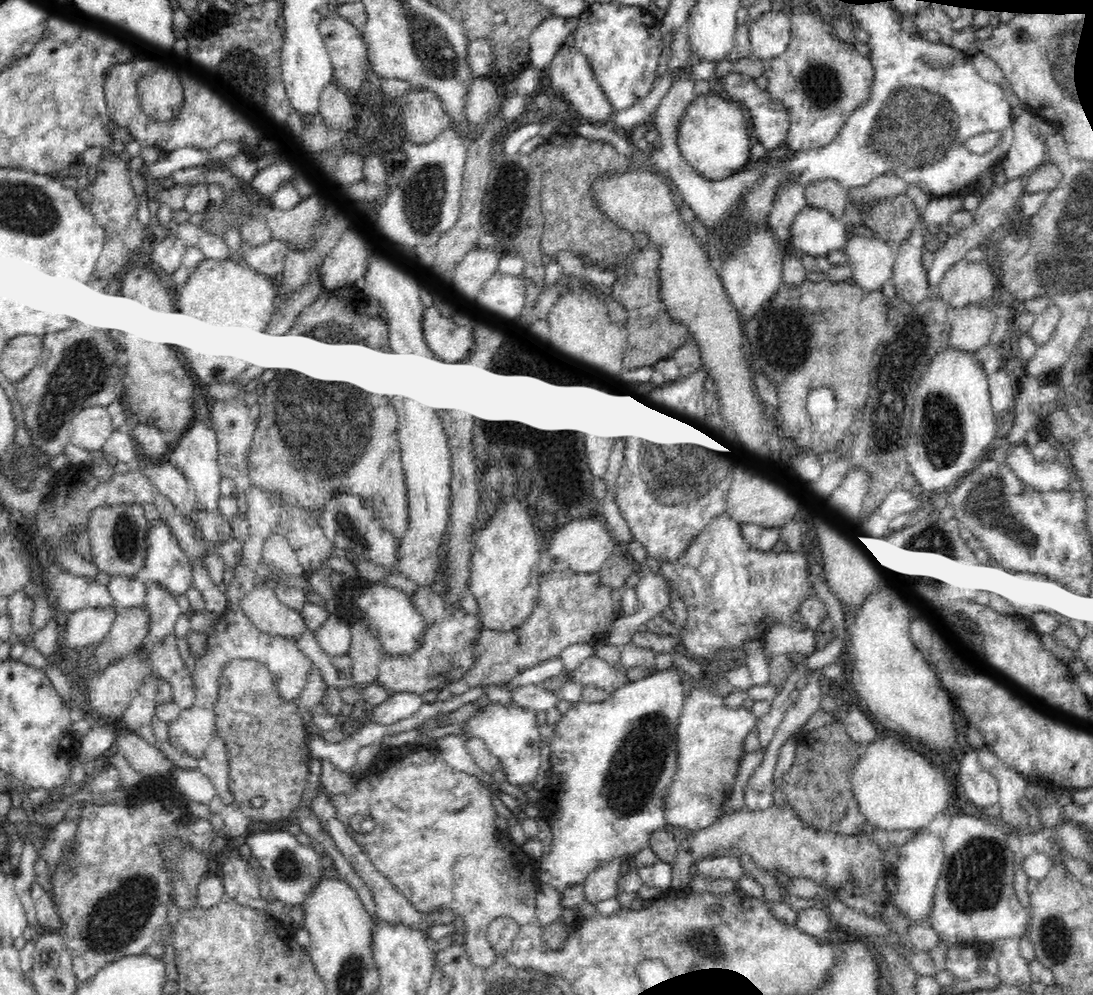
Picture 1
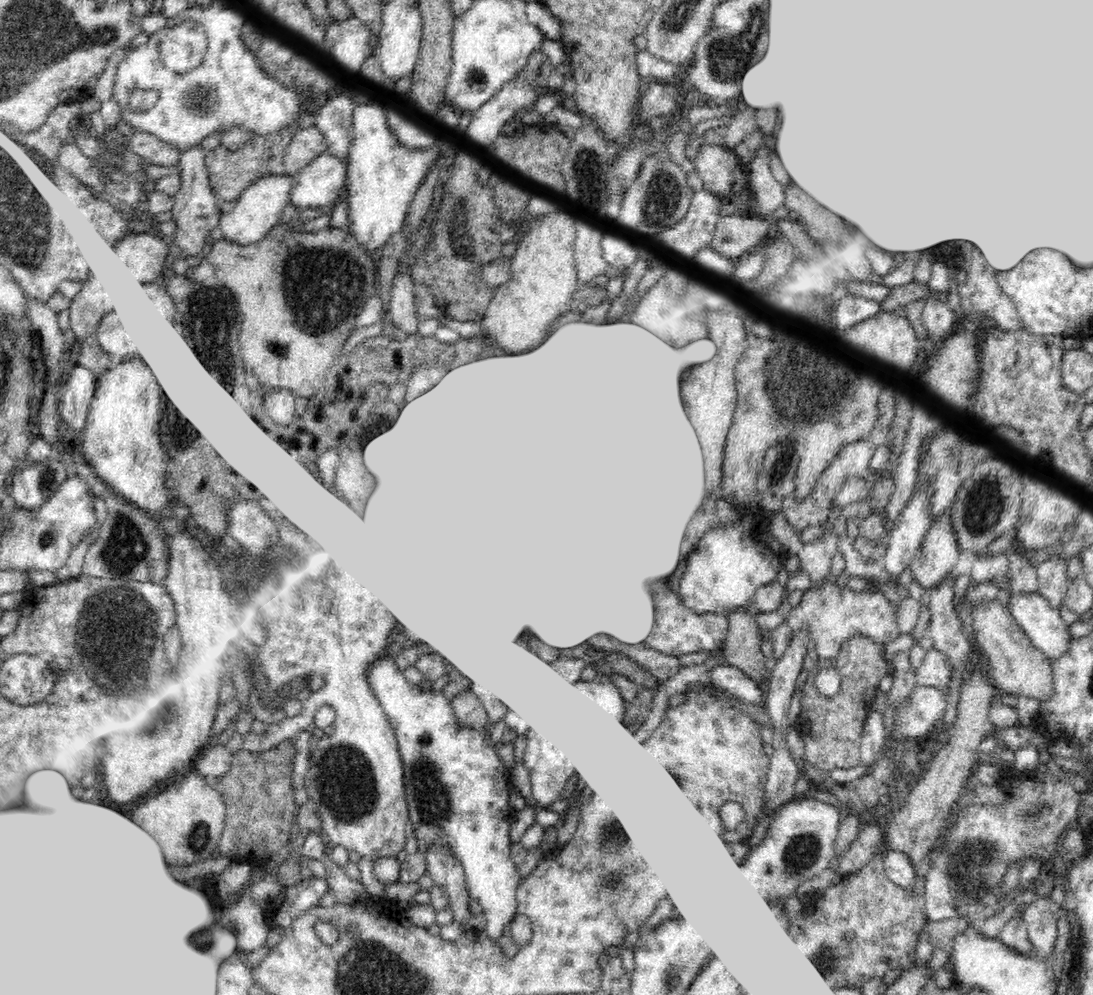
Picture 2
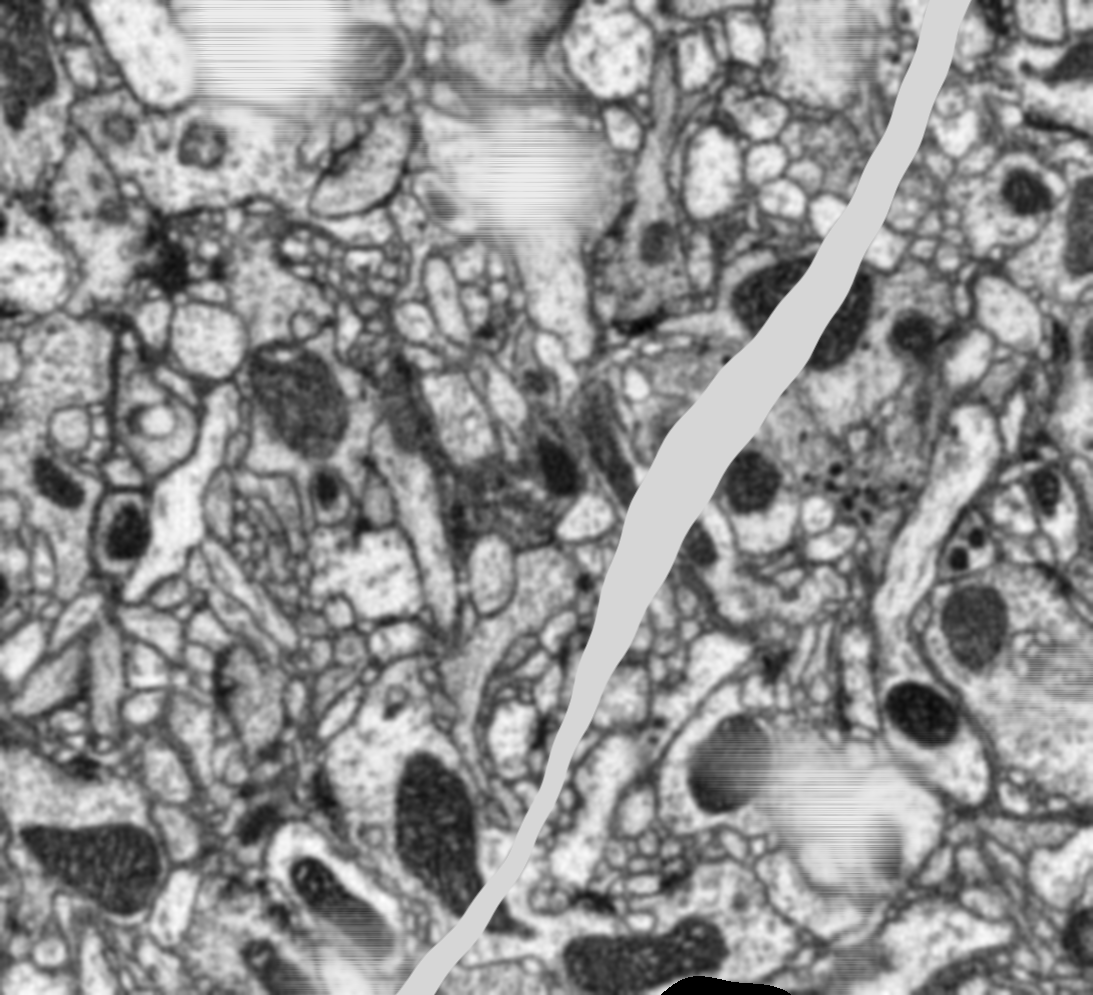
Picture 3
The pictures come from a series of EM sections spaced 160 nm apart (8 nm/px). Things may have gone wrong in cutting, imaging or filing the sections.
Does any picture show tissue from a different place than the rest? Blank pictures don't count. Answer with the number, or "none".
none

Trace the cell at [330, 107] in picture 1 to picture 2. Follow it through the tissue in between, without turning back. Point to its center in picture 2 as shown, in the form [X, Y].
[743, 122]

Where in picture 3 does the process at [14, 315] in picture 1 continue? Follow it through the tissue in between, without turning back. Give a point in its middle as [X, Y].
[30, 269]

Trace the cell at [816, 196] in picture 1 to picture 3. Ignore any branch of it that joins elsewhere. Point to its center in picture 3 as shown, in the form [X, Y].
[807, 172]

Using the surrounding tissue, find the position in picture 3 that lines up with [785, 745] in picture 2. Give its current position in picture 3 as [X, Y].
[311, 759]

